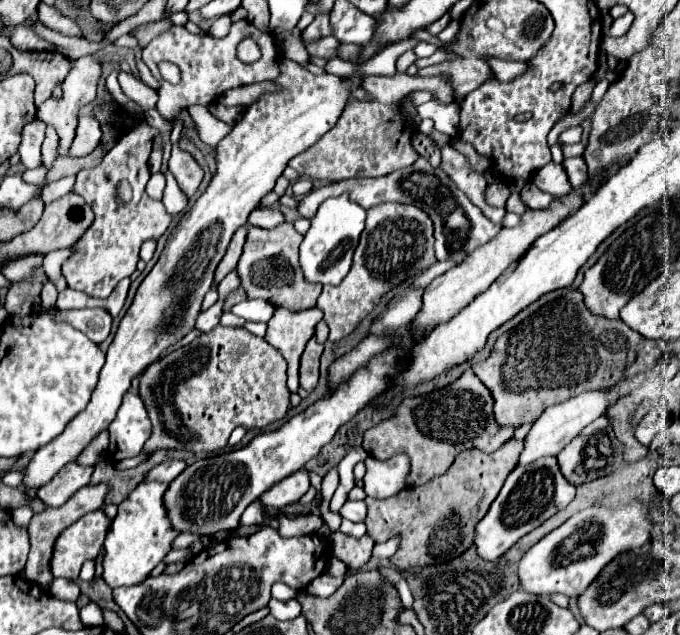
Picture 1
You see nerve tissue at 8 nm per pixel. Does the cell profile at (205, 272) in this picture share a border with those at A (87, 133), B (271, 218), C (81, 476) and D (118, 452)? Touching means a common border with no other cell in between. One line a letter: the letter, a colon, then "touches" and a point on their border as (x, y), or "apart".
A: apart
B: touches (250, 213)
C: touches (55, 475)
D: touches (117, 411)

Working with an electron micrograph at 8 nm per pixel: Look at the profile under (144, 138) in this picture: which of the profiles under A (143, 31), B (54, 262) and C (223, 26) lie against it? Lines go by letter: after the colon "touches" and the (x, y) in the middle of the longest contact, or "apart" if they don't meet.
A: apart
B: touches (61, 269)
C: apart

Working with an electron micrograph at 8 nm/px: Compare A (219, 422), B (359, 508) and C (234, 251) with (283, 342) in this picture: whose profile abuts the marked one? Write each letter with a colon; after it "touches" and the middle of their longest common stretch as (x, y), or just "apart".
A: touches (283, 360)
B: apart
C: apart

